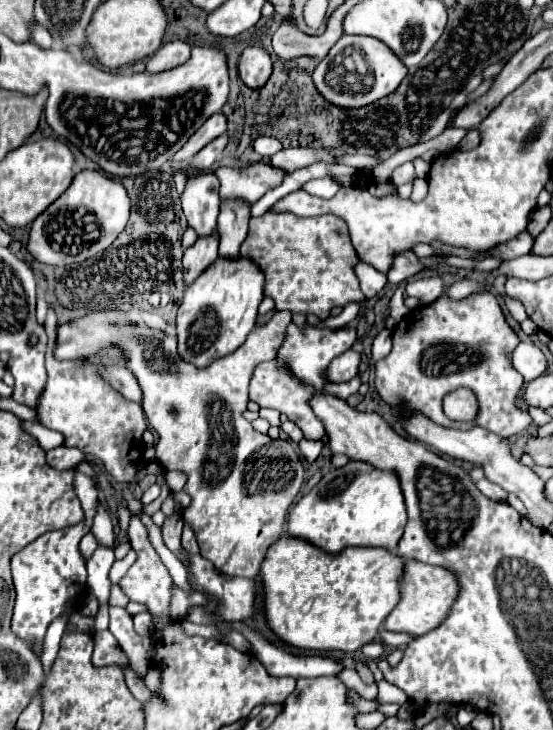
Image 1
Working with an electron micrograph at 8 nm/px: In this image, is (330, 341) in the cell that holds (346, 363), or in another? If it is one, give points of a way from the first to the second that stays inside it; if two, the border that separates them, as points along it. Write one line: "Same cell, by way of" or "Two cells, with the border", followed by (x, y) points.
Two cells, with the border (325, 383), (321, 374), (330, 365), (332, 359), (352, 348)

